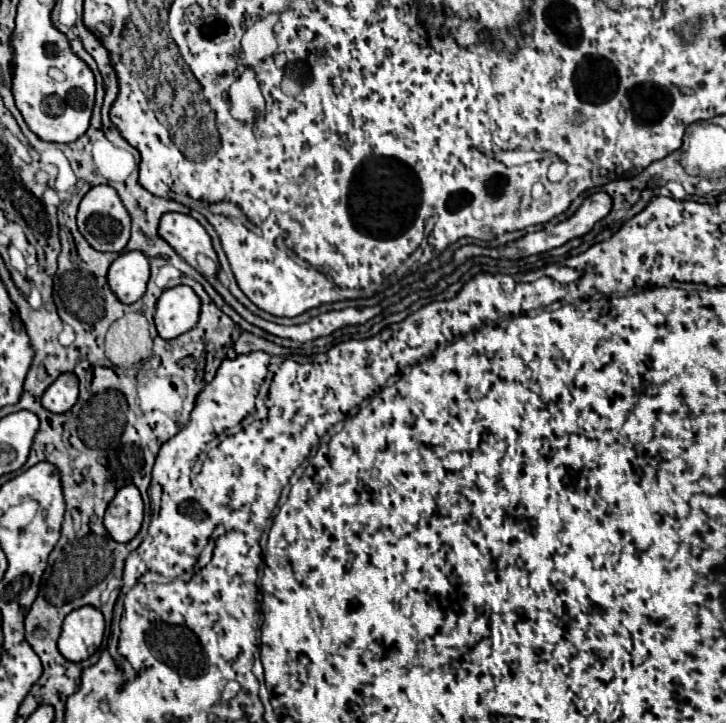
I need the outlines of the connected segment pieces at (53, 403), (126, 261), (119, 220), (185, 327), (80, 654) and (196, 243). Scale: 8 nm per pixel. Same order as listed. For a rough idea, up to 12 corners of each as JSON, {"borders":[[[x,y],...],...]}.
{"borders":[[[62,374],[44,392],[48,412],[68,412],[78,400],[78,380]],[[122,252],[108,286],[122,304],[146,292],[148,258]],[[94,186],[78,230],[98,252],[122,252],[130,216],[112,186]],[[174,286],[156,302],[154,324],[164,340],[192,330],[200,298]],[[78,608],[64,618],[58,650],[84,662],[100,648],[102,612]],[[166,212],[158,236],[200,274],[216,262],[210,236],[192,216]]]}

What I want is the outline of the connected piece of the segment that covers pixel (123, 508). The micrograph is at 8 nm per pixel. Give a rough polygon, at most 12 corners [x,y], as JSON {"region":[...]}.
{"region":[[130,484],[116,494],[104,526],[116,542],[138,534],[142,496]]}

